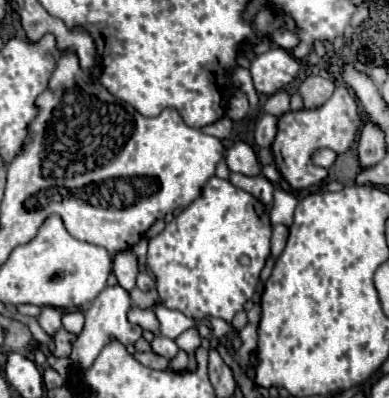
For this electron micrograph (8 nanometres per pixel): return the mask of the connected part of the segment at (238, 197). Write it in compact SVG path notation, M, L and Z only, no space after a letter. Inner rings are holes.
M212 177L206 183L202 197L178 213L160 235L148 241L148 269L156 277L156 291L162 305L182 311L186 317L202 321L220 317L230 323L232 317L242 311L244 303L254 295L260 281L260 271L270 255L270 235L272 225L268 209L248 191L234 187L228 179Z

